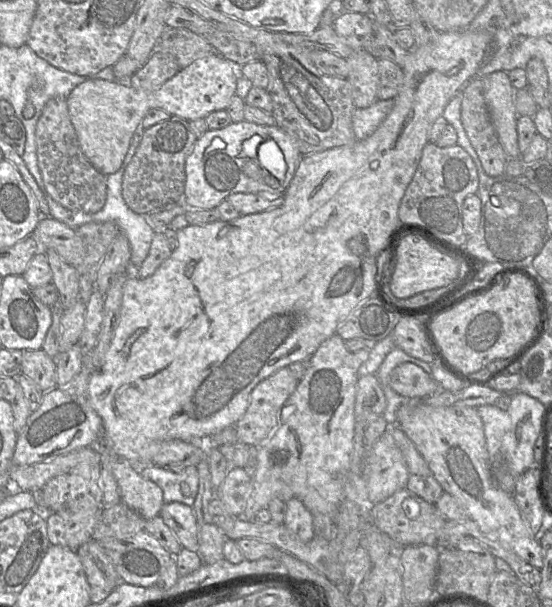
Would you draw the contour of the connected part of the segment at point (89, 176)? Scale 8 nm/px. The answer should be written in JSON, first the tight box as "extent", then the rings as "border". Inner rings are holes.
{"extent":[35,98,107,213],"border":[[[66,98],[51,99],[42,111],[35,129],[37,163],[46,192],[64,208],[97,213],[106,202],[107,176],[98,172],[84,156],[71,122]]]}

